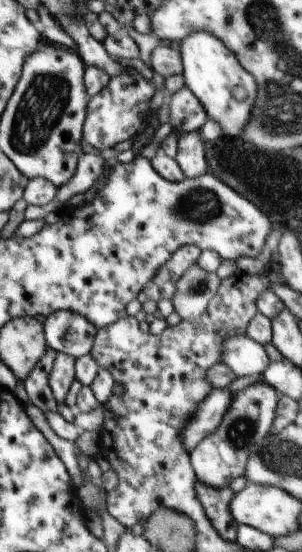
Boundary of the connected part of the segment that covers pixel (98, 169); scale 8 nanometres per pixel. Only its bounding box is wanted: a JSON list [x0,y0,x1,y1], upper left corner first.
[25,153,105,220]

